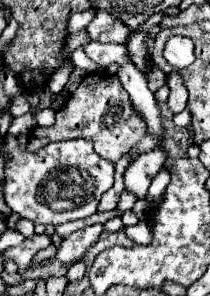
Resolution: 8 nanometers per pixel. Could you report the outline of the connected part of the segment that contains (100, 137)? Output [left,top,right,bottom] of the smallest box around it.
[27,72,145,162]

